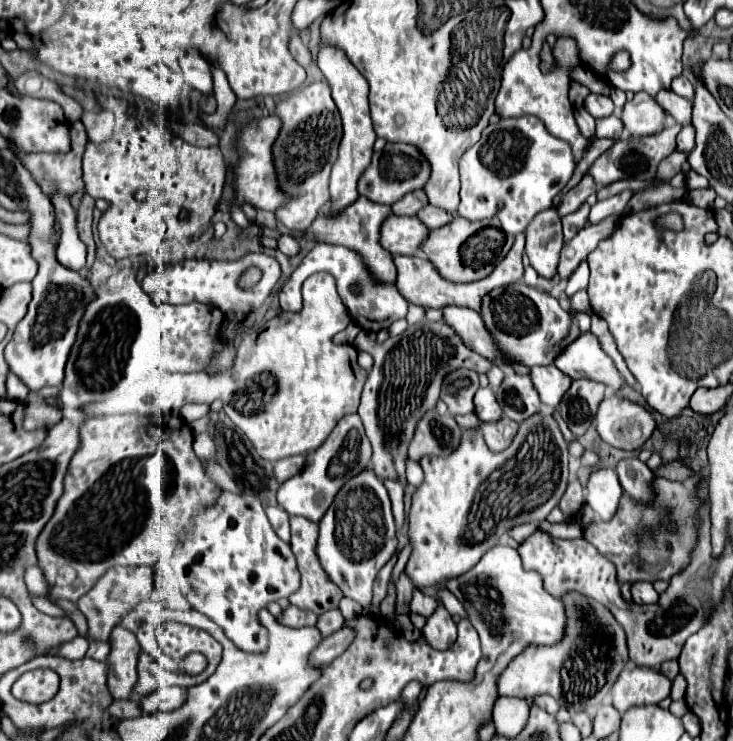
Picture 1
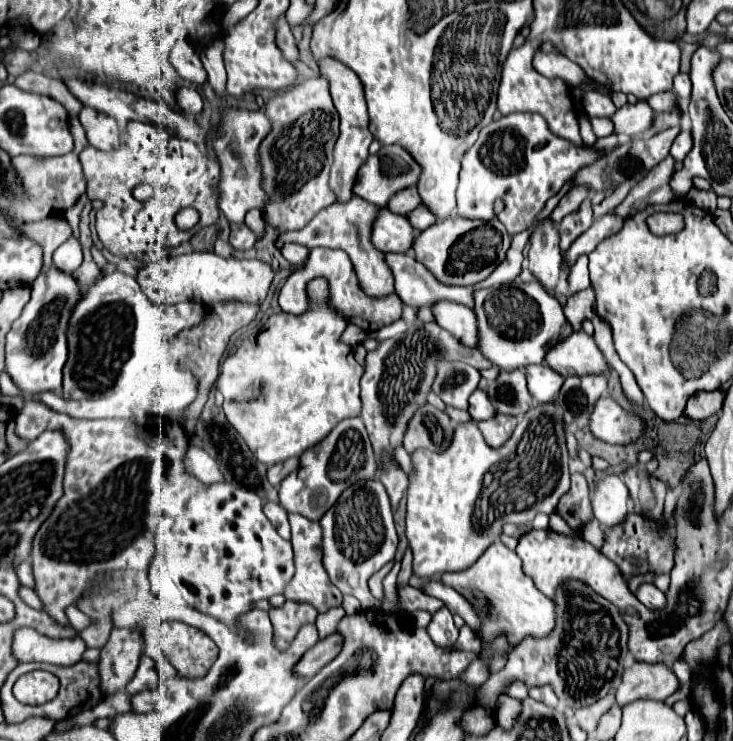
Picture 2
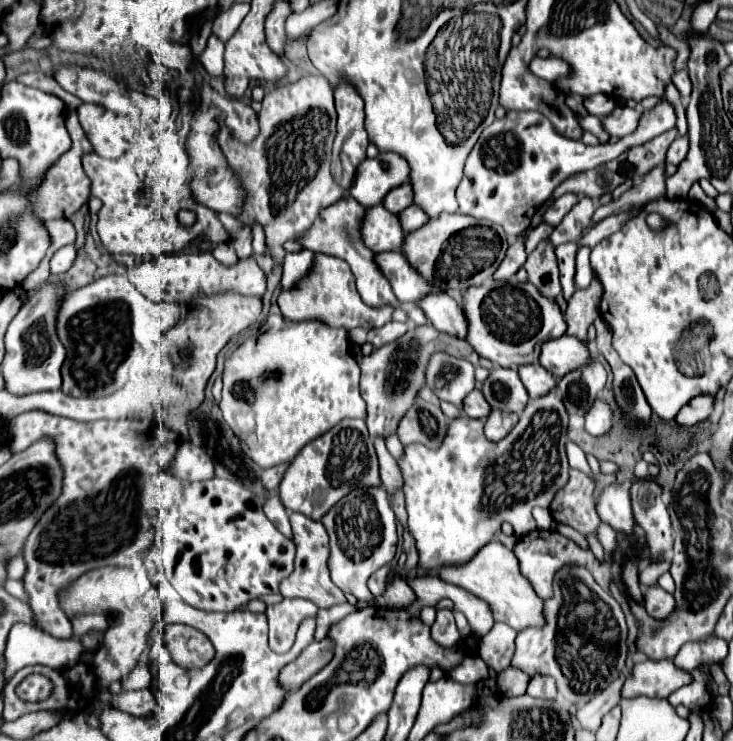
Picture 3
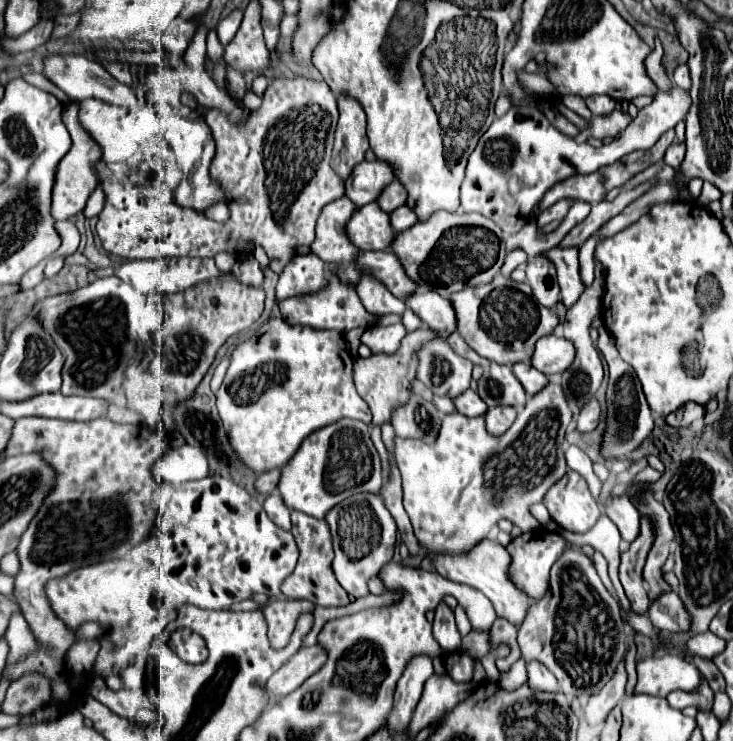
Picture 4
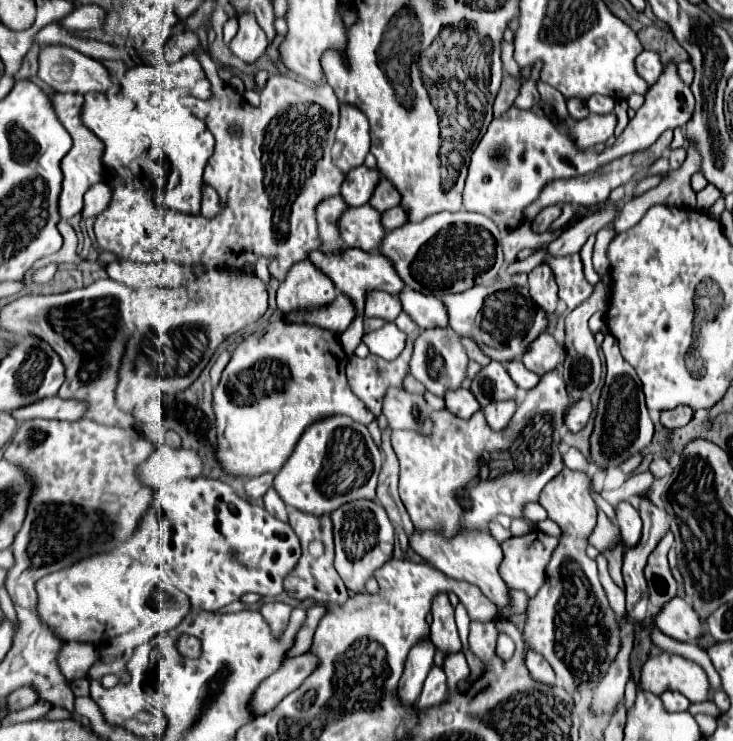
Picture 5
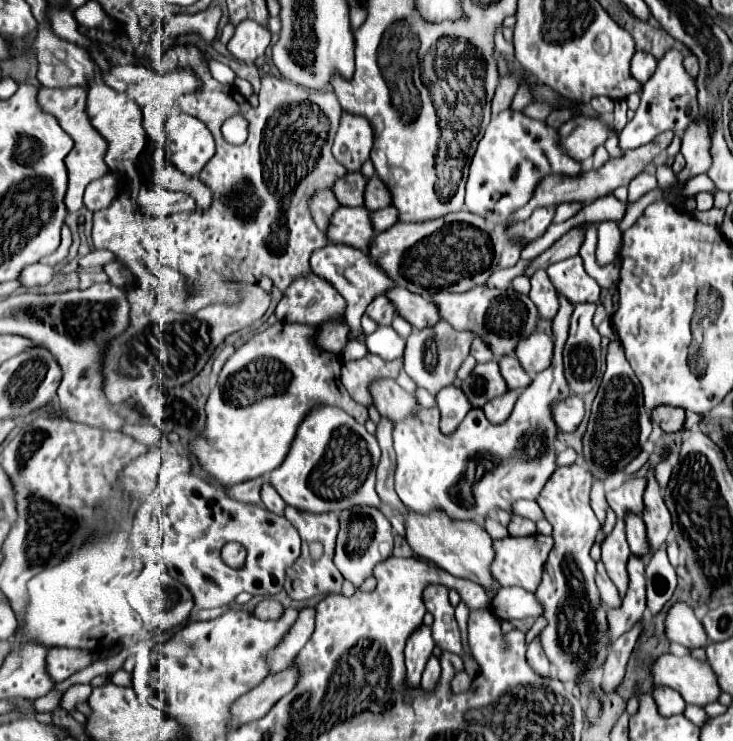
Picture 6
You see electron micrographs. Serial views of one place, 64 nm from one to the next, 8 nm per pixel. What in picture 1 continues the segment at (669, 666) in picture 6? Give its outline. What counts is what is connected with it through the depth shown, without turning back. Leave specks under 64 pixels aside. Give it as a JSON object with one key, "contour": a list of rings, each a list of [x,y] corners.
{"contour":[[[636,666],[620,672],[616,684],[612,686],[612,704],[620,714],[624,714],[634,706],[658,704],[670,696],[670,688],[672,682],[654,668]]]}

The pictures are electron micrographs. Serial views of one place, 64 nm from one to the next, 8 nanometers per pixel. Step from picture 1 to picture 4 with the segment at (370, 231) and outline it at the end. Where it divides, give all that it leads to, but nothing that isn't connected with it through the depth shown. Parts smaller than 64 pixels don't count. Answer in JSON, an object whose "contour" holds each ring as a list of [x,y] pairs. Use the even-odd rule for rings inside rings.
{"contour":[[[346,196],[326,204],[316,222],[316,238],[310,244],[310,250],[324,262],[342,262],[352,264],[358,260],[362,250],[354,248],[348,240],[348,220],[356,212],[356,204]],[[362,270],[360,274],[360,284],[356,284],[356,292],[364,308],[372,314],[402,314],[406,310],[404,300],[396,300],[396,296],[392,296],[388,288],[384,288],[384,284],[372,280],[372,274],[368,274],[366,270]]]}

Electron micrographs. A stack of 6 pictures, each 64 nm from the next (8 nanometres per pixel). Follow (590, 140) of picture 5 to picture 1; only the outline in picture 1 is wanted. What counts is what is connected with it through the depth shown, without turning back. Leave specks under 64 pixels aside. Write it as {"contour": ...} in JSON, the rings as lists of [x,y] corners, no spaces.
{"contour":[[[640,92],[632,102],[626,102],[622,110],[622,122],[630,136],[650,136],[664,130],[666,110],[656,102],[654,96]]]}

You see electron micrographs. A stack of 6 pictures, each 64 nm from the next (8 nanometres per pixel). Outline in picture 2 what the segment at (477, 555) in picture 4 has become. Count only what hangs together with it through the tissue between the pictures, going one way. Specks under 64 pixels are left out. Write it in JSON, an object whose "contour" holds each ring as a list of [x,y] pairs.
{"contour":[[[494,542],[472,568],[464,572],[452,572],[442,576],[442,584],[454,588],[458,594],[462,594],[468,602],[472,602],[474,610],[480,618],[480,638],[484,644],[484,650],[480,654],[480,660],[490,668],[490,662],[494,658],[492,654],[492,642],[506,634],[508,648],[516,648],[520,640],[532,636],[548,636],[552,628],[556,626],[556,602],[548,596],[544,596],[534,580],[522,572],[522,562],[518,554],[510,548],[506,548],[502,542]]]}

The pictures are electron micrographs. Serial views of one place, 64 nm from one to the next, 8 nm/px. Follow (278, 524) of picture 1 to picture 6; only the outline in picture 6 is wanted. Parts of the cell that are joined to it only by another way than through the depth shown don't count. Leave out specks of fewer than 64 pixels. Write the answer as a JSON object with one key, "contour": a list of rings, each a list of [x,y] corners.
{"contour":[[[264,484],[264,486],[262,486],[262,502],[264,502],[264,506],[266,506],[270,512],[284,516],[286,504],[284,504],[284,500],[278,496],[278,492],[276,492],[270,484]]]}

